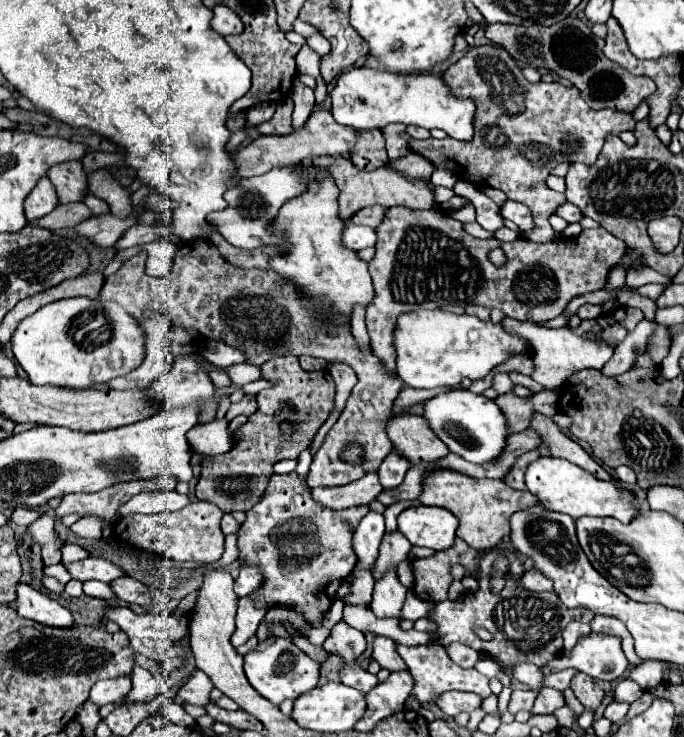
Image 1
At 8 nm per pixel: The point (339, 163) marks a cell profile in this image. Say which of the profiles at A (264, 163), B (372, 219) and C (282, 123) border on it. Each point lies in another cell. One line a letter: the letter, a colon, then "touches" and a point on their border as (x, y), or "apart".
A: touches (325, 155)
B: touches (367, 206)
C: apart

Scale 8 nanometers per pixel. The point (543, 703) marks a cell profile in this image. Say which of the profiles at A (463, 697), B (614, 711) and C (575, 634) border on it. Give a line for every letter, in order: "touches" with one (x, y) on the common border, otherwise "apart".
A: apart
B: apart
C: apart

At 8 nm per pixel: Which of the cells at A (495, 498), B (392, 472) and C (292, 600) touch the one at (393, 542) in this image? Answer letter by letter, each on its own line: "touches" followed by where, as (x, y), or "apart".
A: apart
B: apart
C: apart

